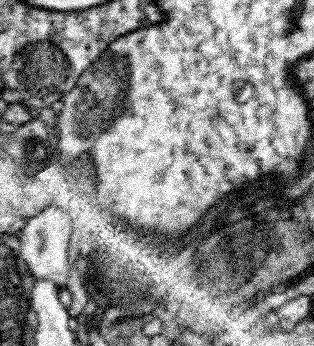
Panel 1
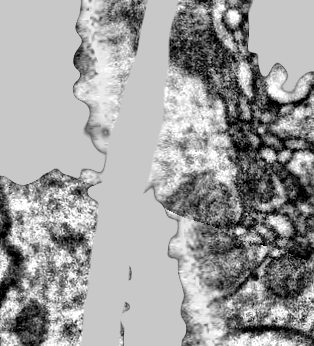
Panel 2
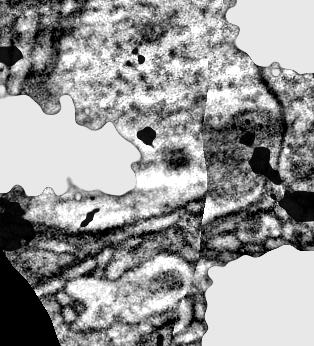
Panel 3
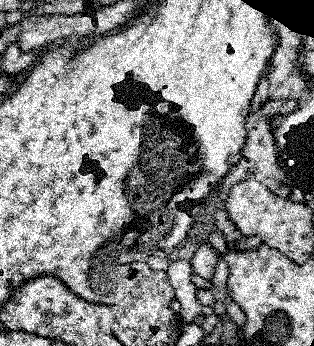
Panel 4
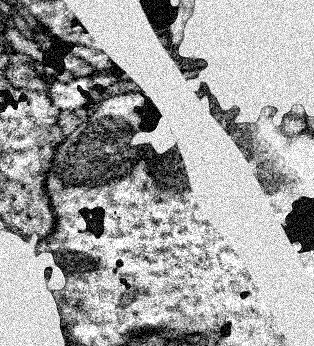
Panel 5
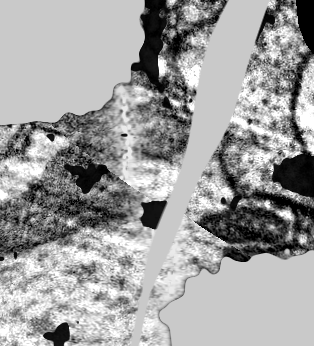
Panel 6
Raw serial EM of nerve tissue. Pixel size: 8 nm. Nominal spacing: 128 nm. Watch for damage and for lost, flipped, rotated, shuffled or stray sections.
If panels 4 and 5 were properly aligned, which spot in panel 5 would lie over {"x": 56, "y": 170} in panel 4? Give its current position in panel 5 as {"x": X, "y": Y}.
{"x": 153, "y": 251}

